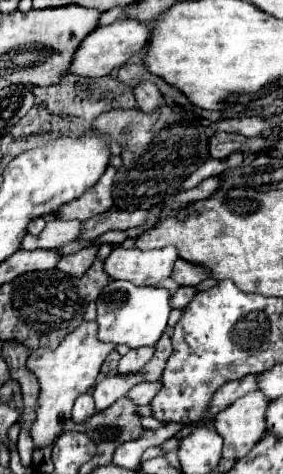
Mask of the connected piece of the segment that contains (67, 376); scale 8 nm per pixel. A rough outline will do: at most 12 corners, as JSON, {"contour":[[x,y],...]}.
{"contour":[[96,322],[30,352],[40,386],[34,448],[58,438],[114,348]]}

